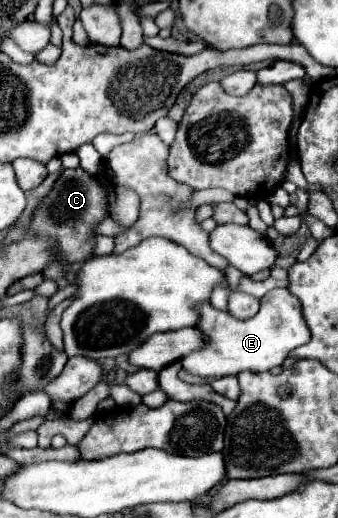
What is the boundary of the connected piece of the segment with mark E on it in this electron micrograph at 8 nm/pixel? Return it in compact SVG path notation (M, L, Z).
M273 289L265 297L261 297L260 302L259 313L251 319L235 319L229 313L215 309L211 303L201 305L201 321L197 327L205 329L209 343L205 345L205 349L183 357L183 369L205 379L239 375L241 371L263 373L273 367L281 367L293 349L305 345L311 339L301 303L295 295L289 293L289 289Z

